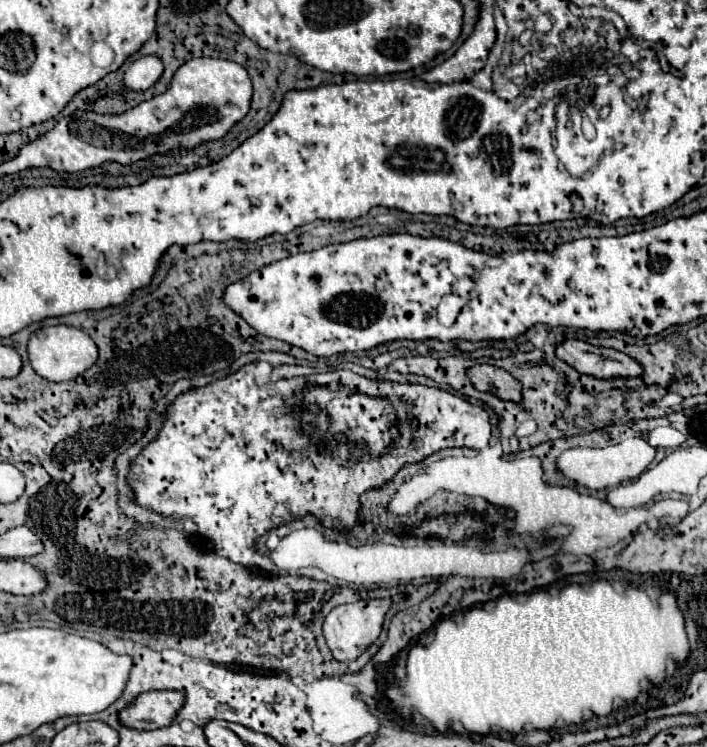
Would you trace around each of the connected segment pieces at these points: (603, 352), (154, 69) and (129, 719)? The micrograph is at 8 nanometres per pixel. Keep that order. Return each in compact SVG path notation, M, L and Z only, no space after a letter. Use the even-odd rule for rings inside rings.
M581 340L561 342L557 346L557 358L567 362L577 372L599 380L637 378L643 374L641 364L635 362L631 356L613 348L601 348Z
M143 56L135 60L125 72L125 86L135 92L149 90L163 74L163 64L157 56Z
M151 690L147 694L141 694L131 706L127 706L119 718L125 726L137 728L137 730L157 730L171 726L173 718L185 704L183 692L157 692Z

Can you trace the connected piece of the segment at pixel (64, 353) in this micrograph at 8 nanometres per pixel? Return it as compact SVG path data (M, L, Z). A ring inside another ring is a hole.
M45 326L37 330L29 340L29 362L33 370L51 382L71 382L77 376L81 376L85 370L89 370L99 356L97 344L79 328L73 326Z

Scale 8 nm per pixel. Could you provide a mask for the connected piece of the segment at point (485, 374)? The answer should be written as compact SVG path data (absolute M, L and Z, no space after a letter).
M473 366L469 370L469 380L479 392L495 394L507 402L521 402L521 382L515 380L501 368L495 366Z

